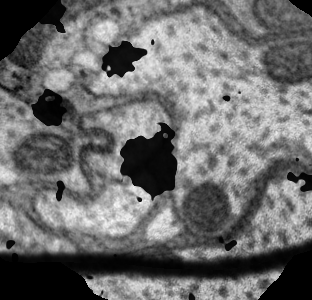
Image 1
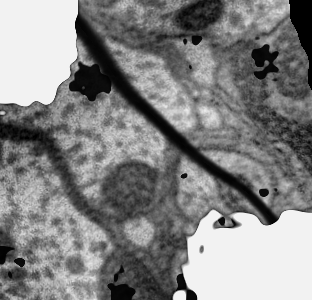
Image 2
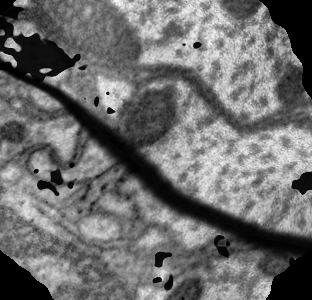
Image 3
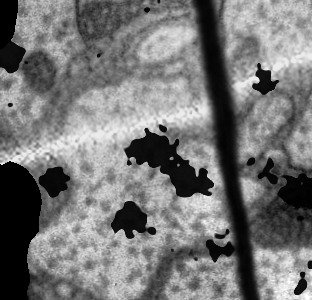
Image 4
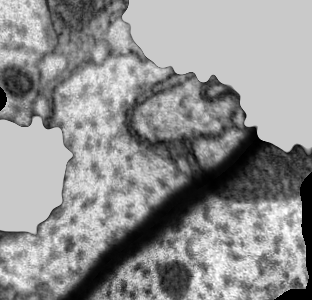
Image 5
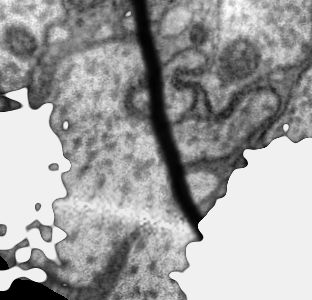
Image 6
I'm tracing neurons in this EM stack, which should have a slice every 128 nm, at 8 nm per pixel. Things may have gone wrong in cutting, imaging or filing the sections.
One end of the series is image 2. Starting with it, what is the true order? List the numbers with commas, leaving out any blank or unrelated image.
2, 3, 4, 6, 5, 1

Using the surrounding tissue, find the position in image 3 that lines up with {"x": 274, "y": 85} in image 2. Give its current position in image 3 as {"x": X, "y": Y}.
{"x": 76, "y": 275}

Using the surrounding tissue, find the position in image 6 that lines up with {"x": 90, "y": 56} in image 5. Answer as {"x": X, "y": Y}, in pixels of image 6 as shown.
{"x": 100, "y": 30}

